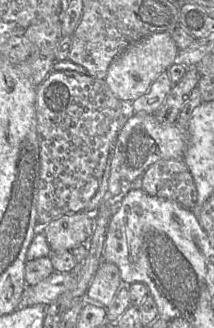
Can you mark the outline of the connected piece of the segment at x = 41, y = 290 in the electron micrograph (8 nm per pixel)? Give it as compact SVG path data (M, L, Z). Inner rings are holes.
M53 272L36 285L27 285L22 293L21 306L50 305L67 291L76 280L76 272Z

